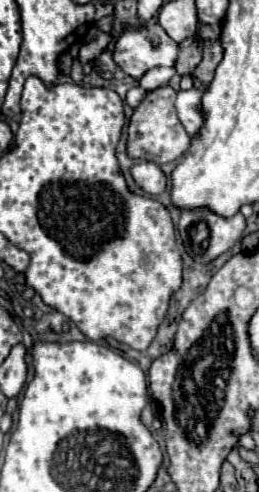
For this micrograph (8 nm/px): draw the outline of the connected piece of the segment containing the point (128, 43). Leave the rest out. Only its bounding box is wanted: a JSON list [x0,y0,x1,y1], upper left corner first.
[113,20,177,80]

